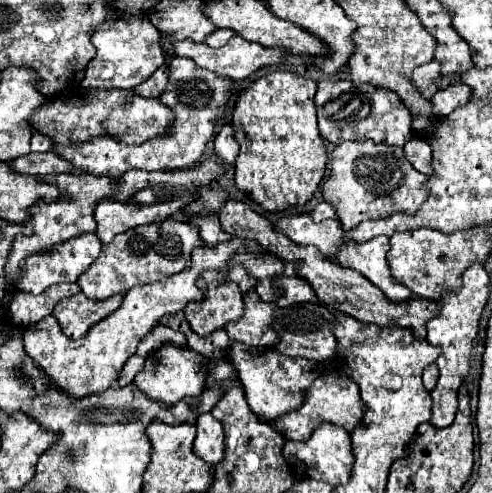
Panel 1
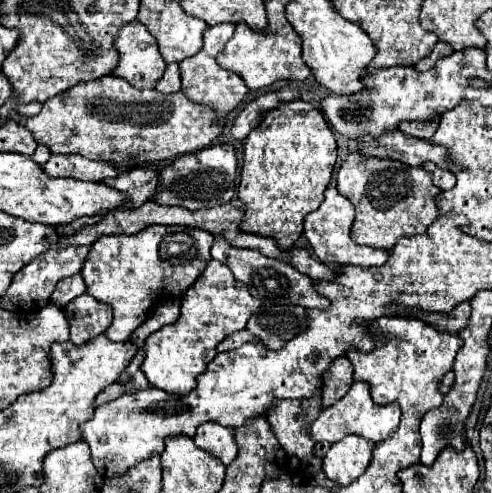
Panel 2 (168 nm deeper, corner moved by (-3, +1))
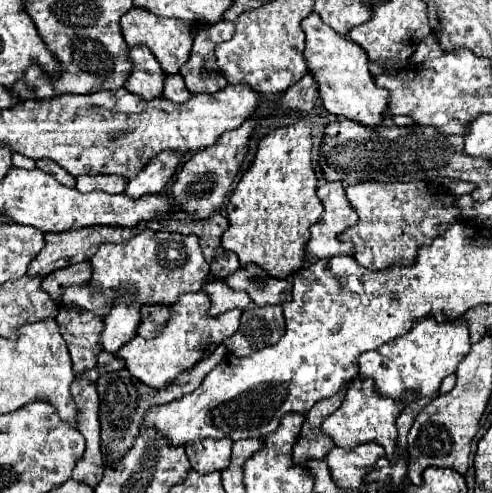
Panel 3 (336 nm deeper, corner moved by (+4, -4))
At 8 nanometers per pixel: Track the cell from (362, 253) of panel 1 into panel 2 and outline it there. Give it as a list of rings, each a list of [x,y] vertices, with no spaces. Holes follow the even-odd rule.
[[[331,184],[327,190],[325,190],[325,200],[323,204],[319,206],[319,210],[315,210],[313,214],[309,214],[305,218],[305,238],[309,240],[311,244],[311,250],[313,254],[329,264],[329,266],[337,266],[337,264],[355,264],[355,266],[363,266],[363,268],[371,268],[373,264],[375,266],[381,266],[387,262],[389,254],[385,250],[375,250],[375,248],[367,248],[367,246],[359,246],[351,240],[351,226],[353,226],[353,220],[355,220],[355,208],[353,204],[343,196],[339,194],[339,190]]]

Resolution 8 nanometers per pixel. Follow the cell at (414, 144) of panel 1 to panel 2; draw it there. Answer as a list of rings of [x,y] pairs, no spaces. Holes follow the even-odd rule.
[[[425,162],[423,170],[427,170],[433,178],[433,184],[439,186],[441,190],[451,190],[455,186],[455,174],[449,170],[441,170],[439,166],[435,166],[433,162]]]

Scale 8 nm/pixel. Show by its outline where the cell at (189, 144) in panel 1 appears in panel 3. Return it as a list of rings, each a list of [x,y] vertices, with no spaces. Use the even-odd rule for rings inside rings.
[[[220,21],[214,25],[206,25],[198,31],[190,59],[180,67],[180,75],[184,77],[188,91],[214,93],[228,85],[216,67],[214,47],[222,41],[228,41],[232,35],[234,35],[232,21]]]

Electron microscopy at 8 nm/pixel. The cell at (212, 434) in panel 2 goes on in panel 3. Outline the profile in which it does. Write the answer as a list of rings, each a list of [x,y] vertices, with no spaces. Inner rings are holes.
[[[198,439],[186,445],[186,455],[198,473],[212,473],[228,467],[230,449],[232,439]]]

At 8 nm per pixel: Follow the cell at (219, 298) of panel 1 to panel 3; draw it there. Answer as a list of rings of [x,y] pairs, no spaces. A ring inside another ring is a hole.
[[[204,291],[180,295],[180,299],[170,307],[172,317],[168,319],[160,335],[152,339],[136,335],[116,355],[126,361],[126,369],[144,385],[154,389],[172,385],[182,371],[190,371],[200,359],[206,359],[224,339],[232,337],[238,331],[242,309],[232,309],[218,317],[212,317],[208,313],[208,307],[210,299],[208,295],[204,295]]]

